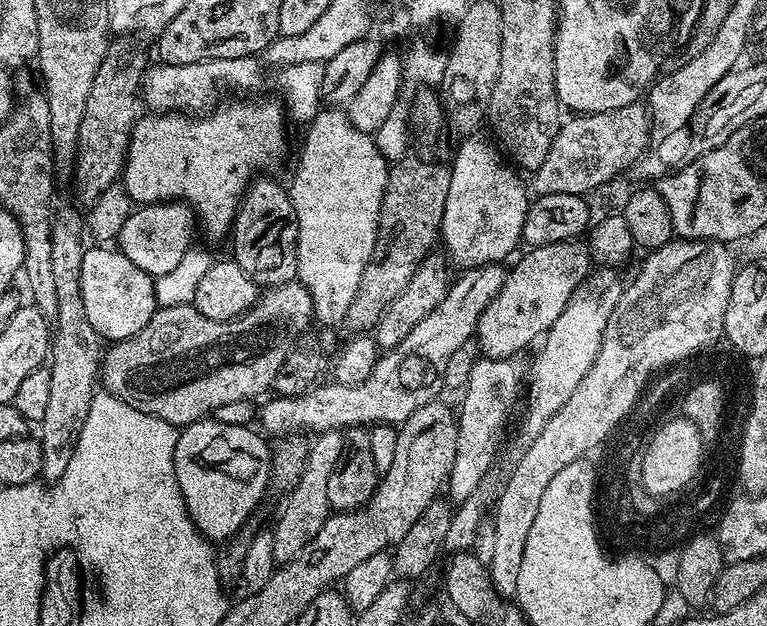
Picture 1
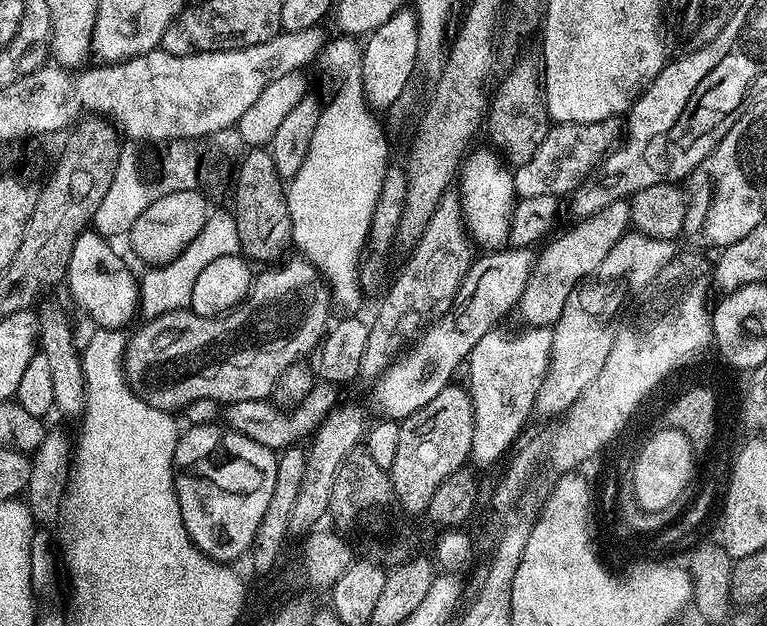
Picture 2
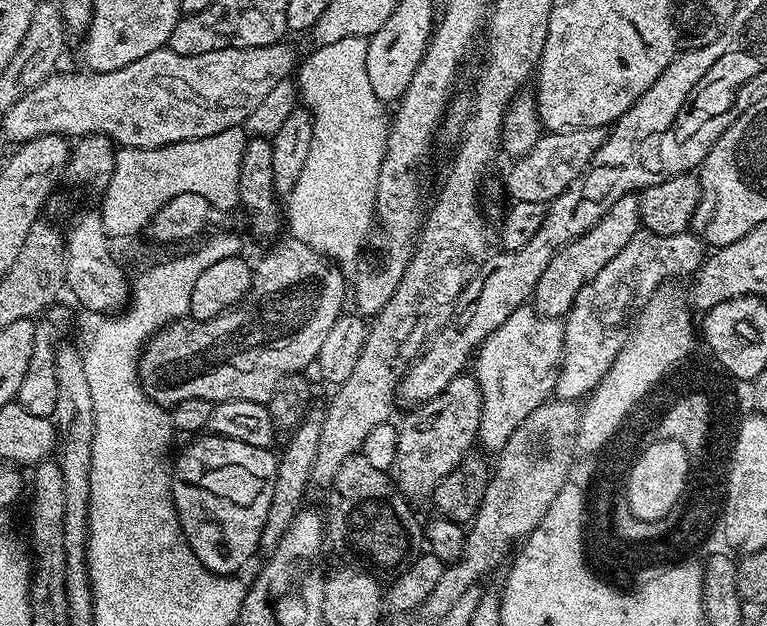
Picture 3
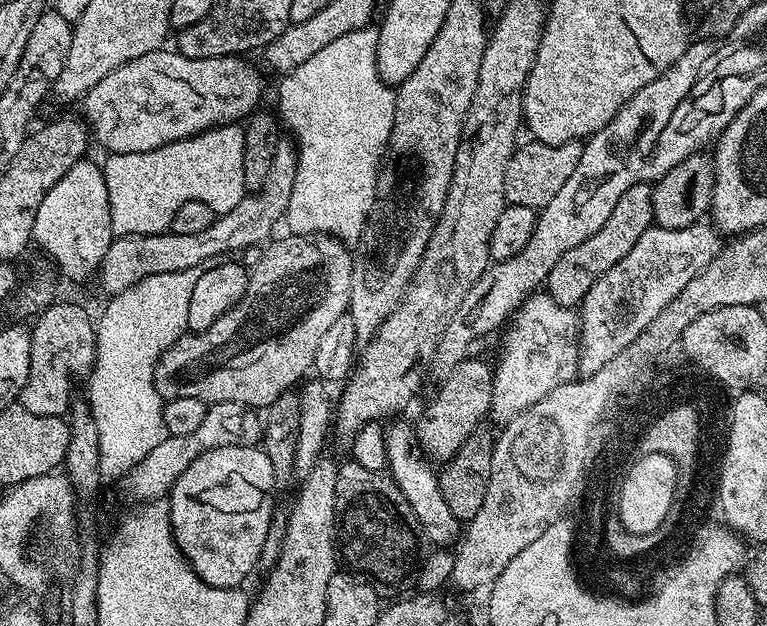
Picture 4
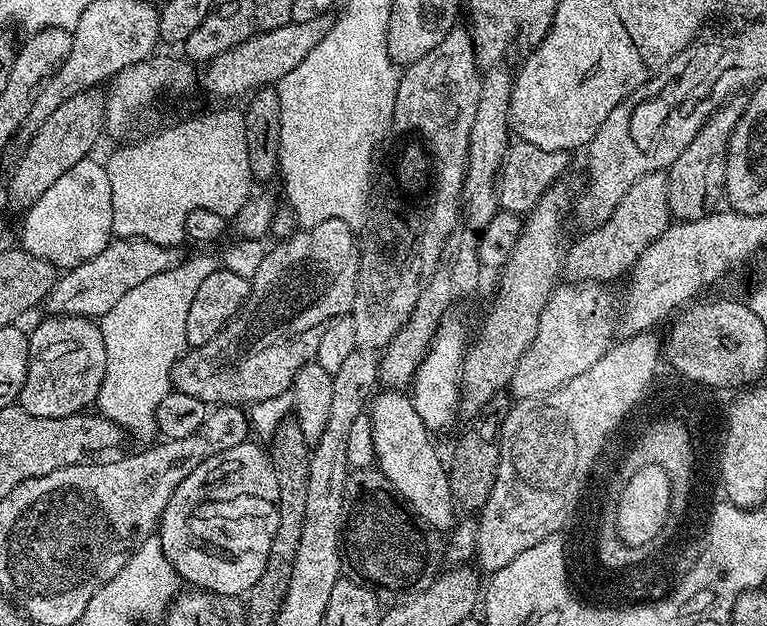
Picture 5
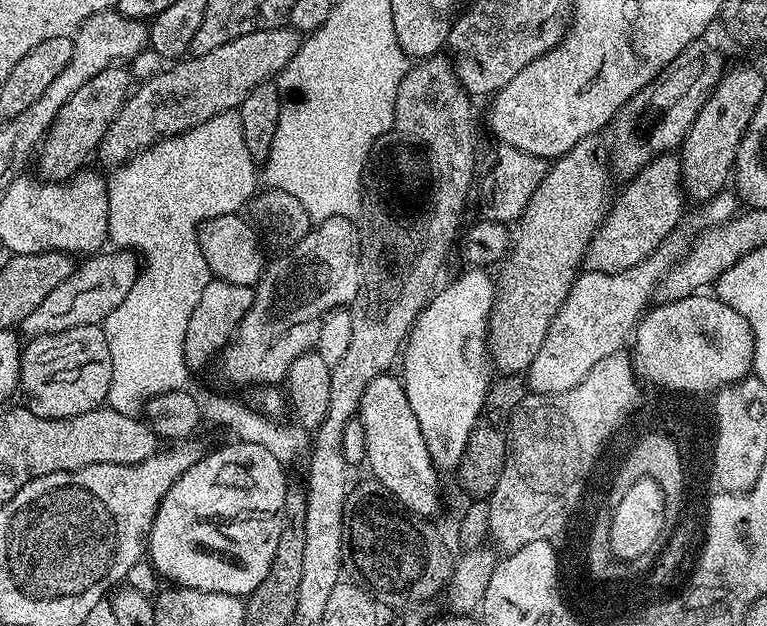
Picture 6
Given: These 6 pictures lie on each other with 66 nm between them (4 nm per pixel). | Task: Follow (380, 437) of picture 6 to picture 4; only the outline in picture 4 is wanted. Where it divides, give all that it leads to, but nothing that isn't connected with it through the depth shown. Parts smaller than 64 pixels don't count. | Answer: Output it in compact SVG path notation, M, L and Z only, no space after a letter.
M388 424L386 428L386 450L388 451L388 467L392 481L406 494L406 502L414 510L418 522L422 522L422 530L426 530L428 543L432 546L452 546L461 539L462 522L446 506L446 498L442 496L440 478L437 469L432 469L429 457L416 440L416 430L409 424Z

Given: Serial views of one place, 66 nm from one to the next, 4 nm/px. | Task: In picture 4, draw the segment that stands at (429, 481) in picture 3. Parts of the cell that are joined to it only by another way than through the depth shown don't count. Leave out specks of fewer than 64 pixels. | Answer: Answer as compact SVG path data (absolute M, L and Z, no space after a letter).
M465 358L459 364L454 365L447 373L444 385L440 388L440 393L429 404L428 409L420 416L420 421L415 421L416 440L424 450L424 455L433 461L447 462L452 459L452 455L460 449L470 438L470 434L485 423L484 415L487 417L492 411L492 373L494 371L491 363L484 360L472 360Z

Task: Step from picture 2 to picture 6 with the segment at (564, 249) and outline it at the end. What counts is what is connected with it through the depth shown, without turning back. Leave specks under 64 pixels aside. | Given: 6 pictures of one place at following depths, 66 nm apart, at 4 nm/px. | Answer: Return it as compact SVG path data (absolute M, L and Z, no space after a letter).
M665 154L651 160L625 184L628 185L624 193L615 197L607 220L586 250L583 267L587 271L618 274L622 270L630 270L630 266L638 266L646 257L653 256L656 247L681 227L686 193L680 162L675 155Z

